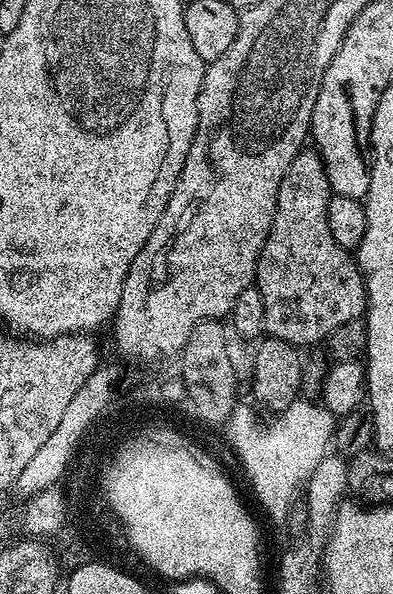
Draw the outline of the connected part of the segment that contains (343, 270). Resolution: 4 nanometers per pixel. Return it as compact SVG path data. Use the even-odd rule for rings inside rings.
M305 147L295 155L283 183L279 183L279 195L275 203L275 219L271 231L263 243L263 251L257 260L255 288L263 299L265 312L265 333L278 337L298 347L324 342L335 331L335 327L348 321L358 320L367 308L365 300L365 279L357 266L356 256L350 250L335 243L331 227L327 227L327 207L331 190L325 164L316 148Z

